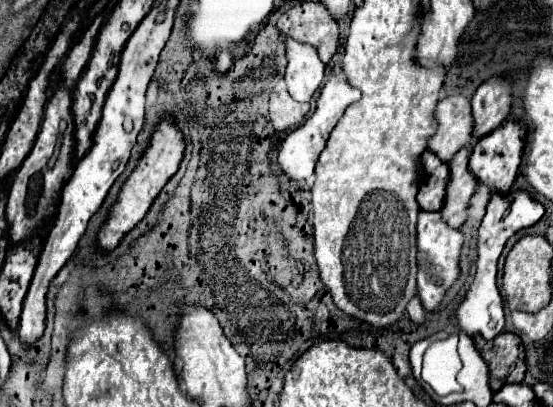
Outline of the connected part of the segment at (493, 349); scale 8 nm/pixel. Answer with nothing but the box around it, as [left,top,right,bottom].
[476,333,526,391]

